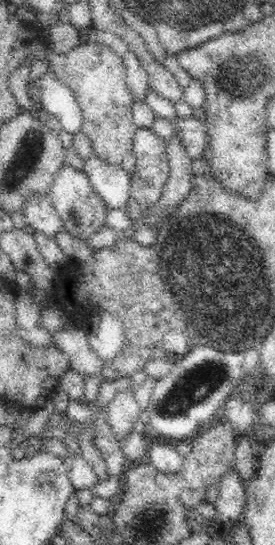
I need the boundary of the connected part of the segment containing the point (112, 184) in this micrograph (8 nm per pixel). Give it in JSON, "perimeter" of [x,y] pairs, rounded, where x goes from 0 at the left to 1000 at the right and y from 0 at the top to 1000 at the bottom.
{"perimeter":[[[342,284],[302,292],[295,314],[389,385],[455,382],[473,367],[476,327],[465,316]]]}

